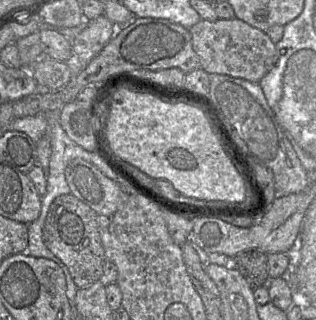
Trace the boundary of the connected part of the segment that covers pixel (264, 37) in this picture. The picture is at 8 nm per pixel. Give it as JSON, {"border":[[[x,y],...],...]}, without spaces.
{"border":[[[218,18],[216,21],[201,19],[188,30],[201,68],[208,74],[228,75],[258,83],[274,63],[276,44],[271,41],[266,32],[240,19]]]}

